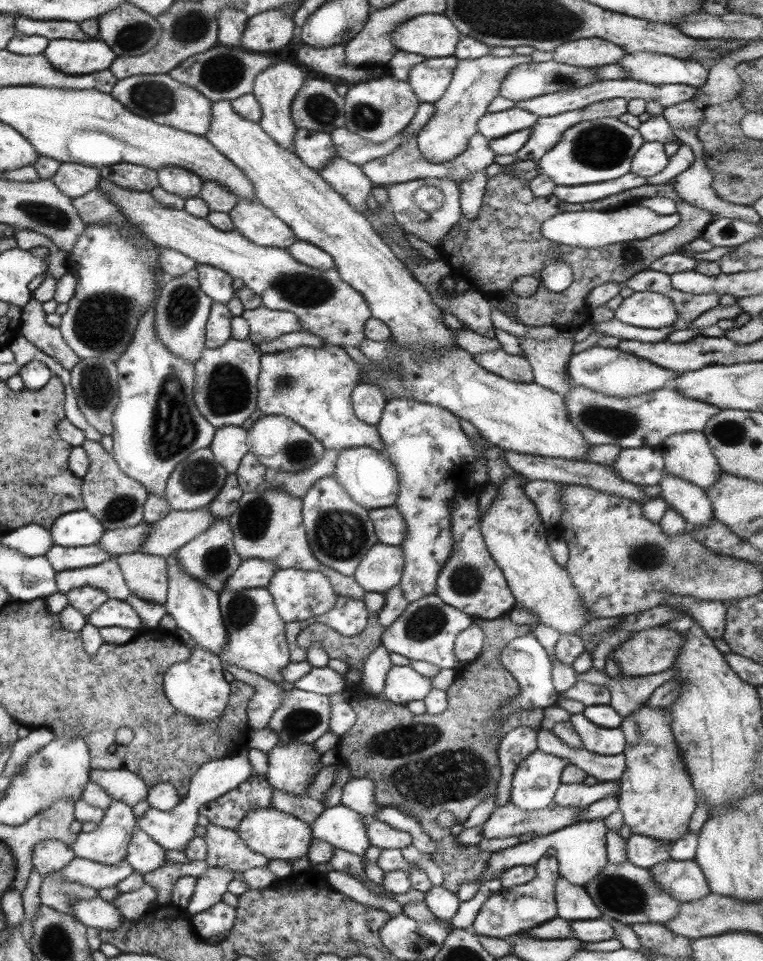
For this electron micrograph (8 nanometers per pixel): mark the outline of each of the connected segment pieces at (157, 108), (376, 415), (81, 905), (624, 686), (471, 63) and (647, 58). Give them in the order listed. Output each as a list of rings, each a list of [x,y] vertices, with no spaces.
[[[139,74],[123,77],[121,80],[116,79],[110,95],[137,116],[183,132],[190,132],[195,136],[203,136],[211,122],[211,101],[195,89],[173,80],[168,74]]]
[[[359,383],[351,394],[352,410],[360,422],[370,426],[379,423],[386,399],[373,384]]]
[[[98,897],[79,900],[70,906],[72,907],[72,916],[86,928],[95,928],[99,931],[114,930],[123,921],[123,917],[116,912],[111,903]]]
[[[591,668],[587,672],[576,674],[575,680],[607,687],[611,696],[611,706],[623,719],[639,706],[646,704],[649,695],[664,682],[673,680],[673,675],[675,675],[675,669],[669,668],[649,676],[625,677],[618,675],[612,679],[605,674],[604,670],[599,672],[599,670]]]
[[[483,56],[475,60],[457,59],[457,65],[443,96],[433,103],[435,112],[415,135],[417,148],[423,159],[444,163],[459,156],[468,146],[468,140],[477,133],[477,120],[487,113],[489,102],[498,95],[499,85],[511,68],[529,63],[529,56]]]
[[[649,52],[625,53],[617,59],[617,64],[627,79],[653,86],[683,84],[698,89],[705,84],[708,75],[708,69],[697,61]]]

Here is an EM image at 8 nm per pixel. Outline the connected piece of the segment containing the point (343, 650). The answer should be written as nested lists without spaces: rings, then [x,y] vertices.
[[[368,613],[365,628],[353,636],[343,636],[329,625],[313,623],[303,628],[296,640],[302,647],[307,640],[317,641],[329,659],[344,662],[348,670],[357,670],[361,676],[364,661],[380,645],[383,631],[383,627],[378,623],[378,616]]]

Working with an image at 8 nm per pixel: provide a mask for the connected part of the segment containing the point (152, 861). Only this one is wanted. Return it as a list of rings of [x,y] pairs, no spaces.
[[[139,828],[133,829],[127,843],[126,862],[132,866],[134,873],[141,876],[154,872],[158,866],[167,862],[165,849],[153,842],[146,832]]]

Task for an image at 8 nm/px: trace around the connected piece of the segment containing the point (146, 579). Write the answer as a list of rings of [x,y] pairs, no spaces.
[[[138,550],[116,558],[123,580],[133,596],[165,604],[167,594],[167,560],[161,556],[141,554]]]

